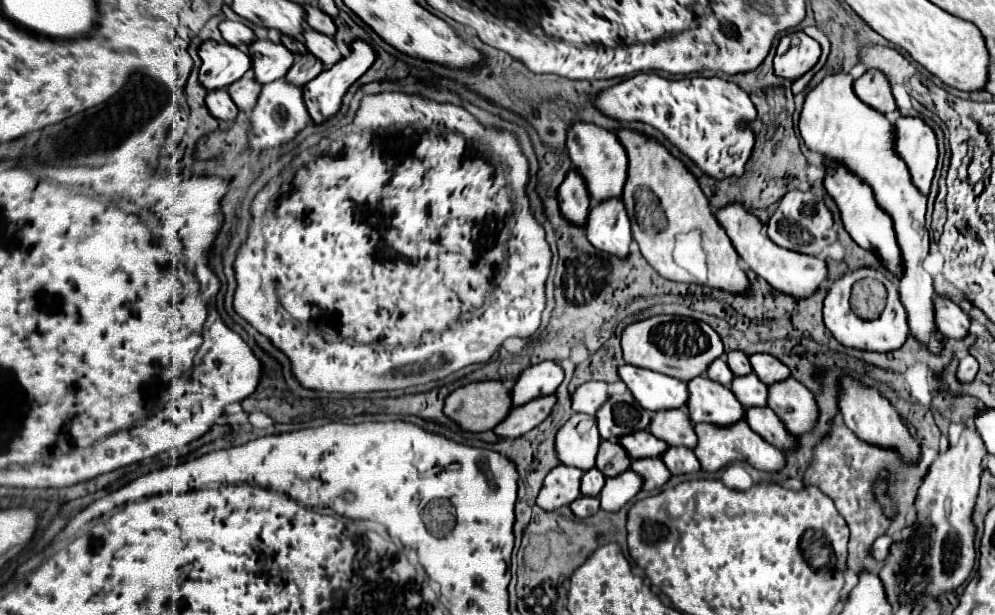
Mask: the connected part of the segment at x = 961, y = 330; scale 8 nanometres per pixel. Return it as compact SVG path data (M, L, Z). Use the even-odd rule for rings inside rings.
M935 294L933 312L935 312L935 328L945 338L963 338L967 334L971 318L949 298Z

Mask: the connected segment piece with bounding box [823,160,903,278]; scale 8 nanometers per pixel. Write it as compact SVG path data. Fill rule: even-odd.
M829 160L825 164L825 180L823 186L829 192L829 196L835 200L835 204L841 210L841 218L845 224L845 230L851 234L851 238L867 250L873 250L881 256L883 264L887 270L891 270L893 274L897 274L899 278L903 276L903 266L899 266L899 244L895 242L895 230L893 230L893 222L891 216L875 202L873 190L869 184L865 184L857 174L853 174L851 170L847 170L847 166L843 166L841 162Z

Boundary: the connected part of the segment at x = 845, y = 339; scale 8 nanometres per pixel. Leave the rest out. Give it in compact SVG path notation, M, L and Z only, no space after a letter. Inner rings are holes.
M859 268L851 274L845 274L841 276L839 280L835 280L829 290L827 290L827 296L825 296L825 302L823 302L823 320L825 320L825 326L831 330L831 334L843 344L843 346L851 346L851 348L861 348L861 350L875 350L875 352L889 352L889 350L897 350L905 344L907 336L909 336L909 326L907 326L907 312L899 300L899 290L897 286L887 280L879 270L873 270L873 268ZM867 276L873 276L873 278L879 278L885 286L887 286L887 306L885 310L875 318L875 320L863 320L859 318L851 308L849 308L849 290L853 286L853 282L861 280L861 278L867 278Z

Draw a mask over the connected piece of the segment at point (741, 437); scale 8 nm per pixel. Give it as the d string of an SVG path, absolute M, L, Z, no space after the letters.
M745 420L729 424L729 426L715 426L715 424L701 422L701 424L695 424L693 428L699 438L693 452L697 454L701 468L707 472L717 472L719 468L725 466L725 462L749 462L757 470L765 470L765 472L779 472L785 466L783 452L779 448L775 448L773 444L769 444L767 440L763 440L759 434L755 434L747 426Z

